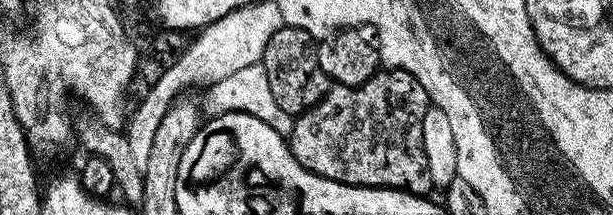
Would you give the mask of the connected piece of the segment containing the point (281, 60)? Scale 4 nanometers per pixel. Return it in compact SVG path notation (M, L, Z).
M283 24L266 44L261 64L269 78L269 91L273 91L273 99L277 99L281 111L294 118L306 109L312 109L333 84L325 71L321 71L316 38L311 37L309 31L301 31L301 27Z

